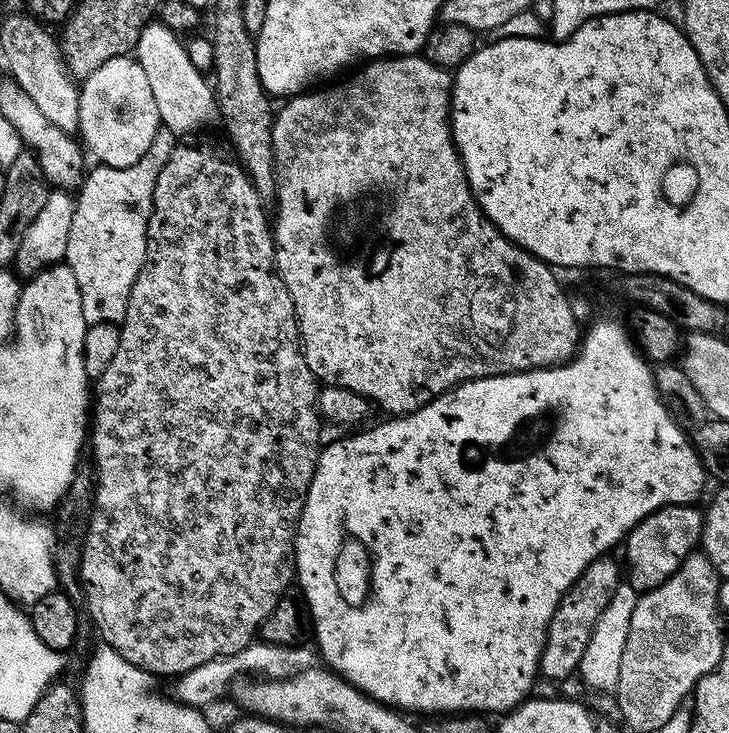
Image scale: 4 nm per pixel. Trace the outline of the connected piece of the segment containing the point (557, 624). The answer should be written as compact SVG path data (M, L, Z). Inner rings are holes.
M605 554L590 562L590 566L586 566L584 573L572 583L570 590L566 590L566 594L558 602L554 618L550 618L538 669L543 679L545 676L548 680L564 680L571 672L573 675L579 669L582 654L586 654L586 646L590 642L590 634L594 634L594 622L598 622L598 614L606 610L614 590L622 582L621 565L616 565L612 558Z

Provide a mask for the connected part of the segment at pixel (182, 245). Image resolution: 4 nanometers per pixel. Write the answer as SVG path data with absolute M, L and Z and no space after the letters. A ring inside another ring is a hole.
M184 142L184 143L181 143L181 144L184 144L184 145L182 145L182 146L181 146L181 148L180 148L180 145L179 145L179 146L176 146L176 147L173 147L173 149L172 149L172 153L171 153L171 154L170 154L170 158L169 158L169 159L168 159L168 161L167 161L167 162L166 162L166 166L162 166L162 170L161 170L161 171L160 171L160 173L159 173L159 174L158 174L158 182L154 182L154 194L153 194L153 195L152 195L152 213L151 213L151 214L150 214L150 218L149 218L149 219L148 219L148 245L147 245L147 246L146 246L146 254L147 254L147 255L148 255L148 257L146 257L146 259L144 259L144 265L143 265L143 266L142 266L142 270L141 270L141 271L140 271L140 273L139 273L139 274L138 274L138 278L137 278L137 279L136 279L136 281L135 281L135 282L134 282L134 286L133 286L133 287L132 287L132 289L131 289L131 290L130 290L130 298L129 298L129 299L128 299L128 305L127 305L127 306L126 306L126 314L125 314L125 315L124 315L124 318L123 318L123 321L122 321L122 323L121 323L121 324L120 324L120 325L119 325L119 329L120 329L120 341L119 341L119 342L118 342L118 350L117 350L117 352L115 352L115 354L114 354L114 358L113 358L113 359L112 359L112 361L110 361L110 367L109 367L109 368L108 368L108 369L106 369L106 370L105 370L105 371L104 371L104 373L102 373L102 375L101 375L101 376L100 376L100 377L98 377L98 378L97 378L97 379L96 379L96 381L94 381L94 399L93 399L93 400L92 400L92 401L91 401L91 404L90 404L90 452L91 452L91 448L92 448L92 460L93 460L93 462L94 462L94 463L96 463L96 468L95 468L95 467L94 467L94 491L93 491L93 493L92 493L92 514L91 514L91 516L89 516L89 518L88 518L88 532L87 532L87 534L85 534L85 535L84 535L84 537L82 537L82 543L81 543L81 545L80 545L80 567L79 567L79 569L78 569L78 584L79 584L79 587L80 587L80 588L81 588L81 589L82 589L82 592L83 592L83 588L84 588L84 604L85 604L85 606L86 606L86 607L88 607L88 616L89 616L89 618L90 618L90 619L92 619L92 620L93 620L93 622L94 622L94 623L96 623L96 628L97 628L97 630L98 630L98 631L100 631L100 636L101 636L101 638L102 638L102 639L104 639L104 640L101 640L101 641L103 641L103 643L104 643L104 644L105 644L105 645L107 645L107 647L110 647L110 648L112 648L112 649L113 649L113 650L115 650L115 652L116 652L116 653L117 653L117 654L119 654L119 656L121 656L121 657L122 657L122 658L126 658L126 662L130 662L130 663L131 663L131 664L133 664L133 665L134 665L134 666L138 666L138 667L139 667L139 668L140 668L140 669L142 669L142 670L143 670L143 671L144 671L144 672L147 672L147 673L149 673L149 674L151 674L151 675L152 675L152 676L153 676L153 677L156 677L156 678L159 678L159 676L172 676L172 677L171 677L171 678L179 678L179 677L182 677L182 676L185 676L185 674L187 674L187 672L189 672L189 671L190 671L190 670L194 670L194 669L195 669L195 668L197 668L197 667L198 667L198 666L202 666L202 665L203 665L203 664L205 664L205 663L206 663L206 662L210 662L210 661L211 661L211 660L217 660L217 658L219 658L219 657L220 657L220 656L233 656L233 655L234 655L234 654L238 654L238 653L239 653L239 652L241 652L241 651L242 651L242 650L243 650L243 648L244 648L244 647L245 647L245 646L246 646L246 645L247 645L247 644L251 644L251 643L253 643L253 641L255 641L255 640L256 640L256 639L257 639L257 636L258 636L258 633L259 633L259 630L260 630L260 627L261 627L261 626L262 626L262 622L263 622L263 621L264 621L264 620L265 620L265 618L266 618L266 617L267 617L267 616L268 616L268 615L269 615L269 614L270 614L270 610L274 610L274 606L278 606L278 602L279 602L279 601L280 601L280 600L282 600L282 599L285 599L285 596L286 596L286 593L287 593L287 592L288 592L288 591L289 591L289 589L291 589L291 588L292 588L292 587L293 587L293 584L294 584L294 569L295 569L295 566L296 566L296 527L297 527L297 526L298 526L298 522L299 522L299 521L300 521L300 515L301 515L301 514L302 514L302 510L303 510L303 509L304 509L304 499L305 499L305 498L306 498L306 494L307 494L307 493L308 493L308 487L309 487L309 486L310 486L310 482L311 482L311 481L312 481L312 479L313 479L313 478L314 478L314 470L315 470L315 469L316 469L316 460L317 460L317 459L318 459L318 458L319 458L319 457L320 457L320 449L321 449L321 447L322 447L322 439L321 439L321 440L320 440L320 424L321 424L321 425L322 425L322 417L321 417L321 415L320 415L320 413L319 413L319 411L318 411L318 409L317 409L317 407L316 407L316 398L317 398L317 395L318 395L318 381L317 381L317 378L316 378L316 376L315 376L315 375L314 375L314 374L313 374L313 372L312 372L312 371L311 371L311 370L310 370L310 366L306 366L306 358L305 358L305 357L304 357L304 349L303 349L303 348L301 348L301 347L300 347L300 328L299 328L299 326L297 326L297 324L296 324L296 311L295 311L295 310L294 310L294 302L293 302L293 301L292 301L292 299L291 299L291 298L290 298L290 294L289 294L289 293L288 293L288 291L287 291L287 290L286 290L286 286L285 286L285 285L284 285L284 283L283 283L283 282L282 282L282 278L281 278L281 277L280 277L280 274L279 274L279 272L277 272L277 270L276 270L276 246L275 246L275 243L274 243L274 232L273 232L273 229L272 229L272 228L271 228L271 227L270 227L270 216L269 216L269 213L268 213L268 216L267 216L267 214L266 214L266 213L264 213L264 204L266 204L266 200L265 200L265 197L263 197L263 196L260 196L260 195L259 195L259 194L258 194L258 190L257 190L257 189L256 189L256 187L255 187L255 186L253 186L253 185L252 185L252 180L251 180L251 178L250 178L250 177L248 177L248 176L247 176L247 174L245 174L245 173L244 173L244 170L243 170L243 168L241 168L241 167L240 167L240 165L239 165L239 163L236 163L236 162L233 162L233 161L232 161L232 164L231 164L231 162L230 162L230 161L228 161L228 160L223 160L223 158L222 158L222 157L220 157L220 156L215 156L215 154L214 154L214 153L212 153L212 152L207 152L207 150L206 150L206 149L204 149L204 148L195 148L195 146L194 146L194 145L192 145L192 144L186 144L186 143L190 143L190 142Z

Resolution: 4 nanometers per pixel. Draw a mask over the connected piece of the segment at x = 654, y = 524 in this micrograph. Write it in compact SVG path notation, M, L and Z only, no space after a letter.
M672 504L652 512L646 519L640 520L625 539L626 582L632 585L638 594L656 589L666 578L676 573L678 566L697 549L703 532L703 511L696 509L695 505Z

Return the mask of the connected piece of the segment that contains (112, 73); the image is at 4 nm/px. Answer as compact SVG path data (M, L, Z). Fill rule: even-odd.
M131 55L110 58L110 62L102 62L94 74L83 77L78 122L83 147L91 155L93 152L103 167L129 168L150 150L150 142L154 142L162 125L149 79L135 58Z

